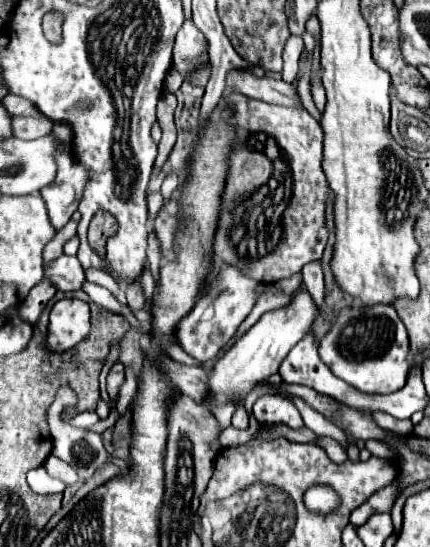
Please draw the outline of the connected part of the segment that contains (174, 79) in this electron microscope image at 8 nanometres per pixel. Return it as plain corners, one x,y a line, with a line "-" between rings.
170,69
170,71
168,71
168,77
166,77
166,81
164,81
164,87
166,87
166,91
174,93
174,91
182,85
182,81
184,81
184,75
176,73
176,69

